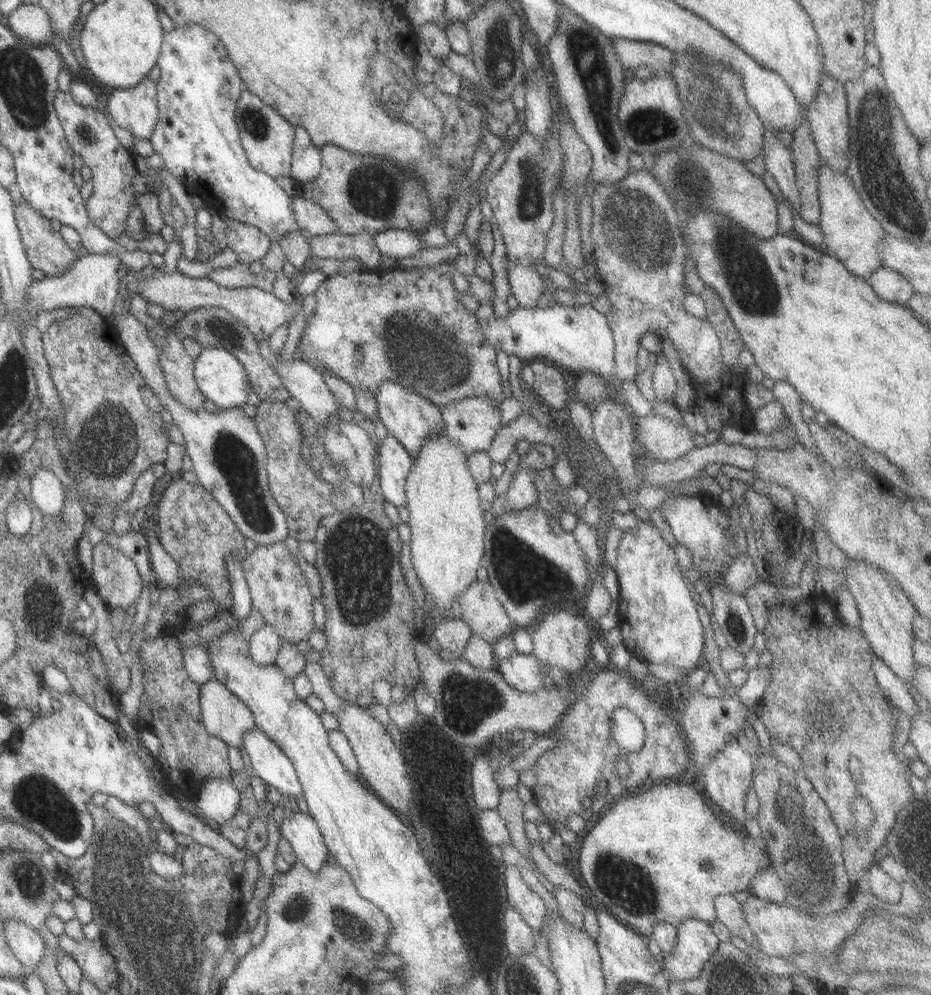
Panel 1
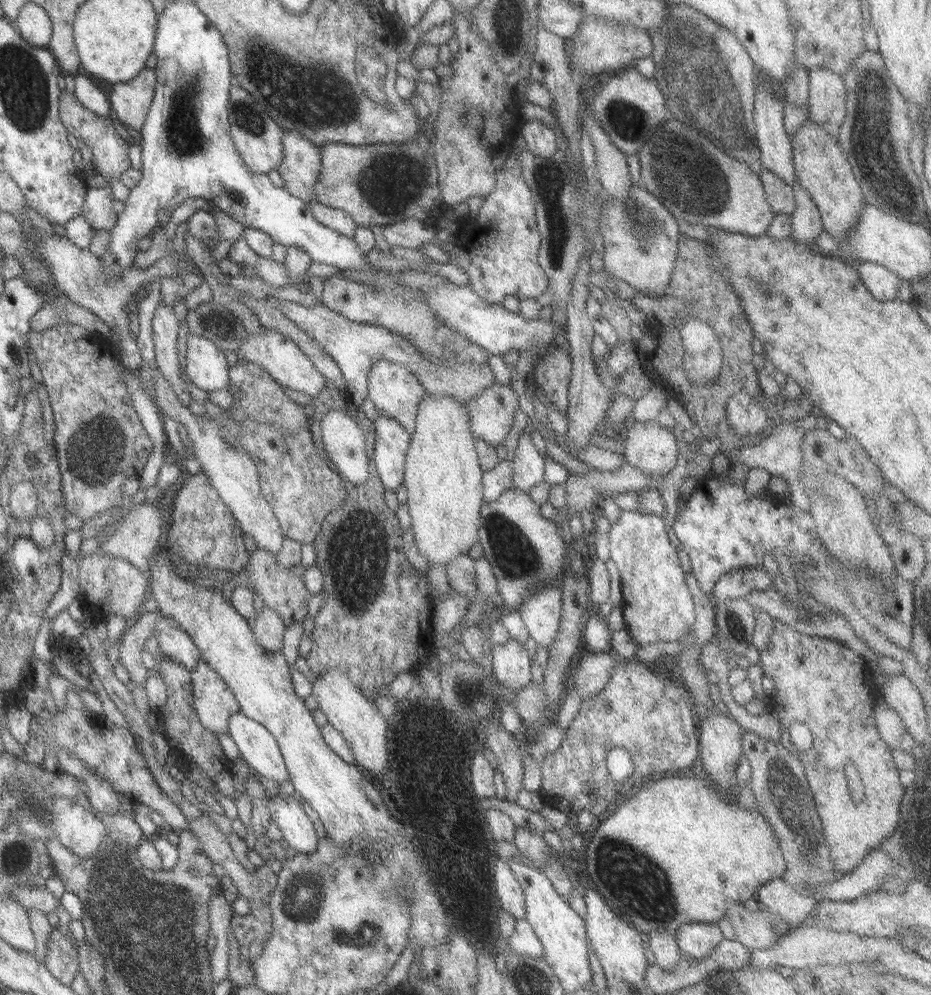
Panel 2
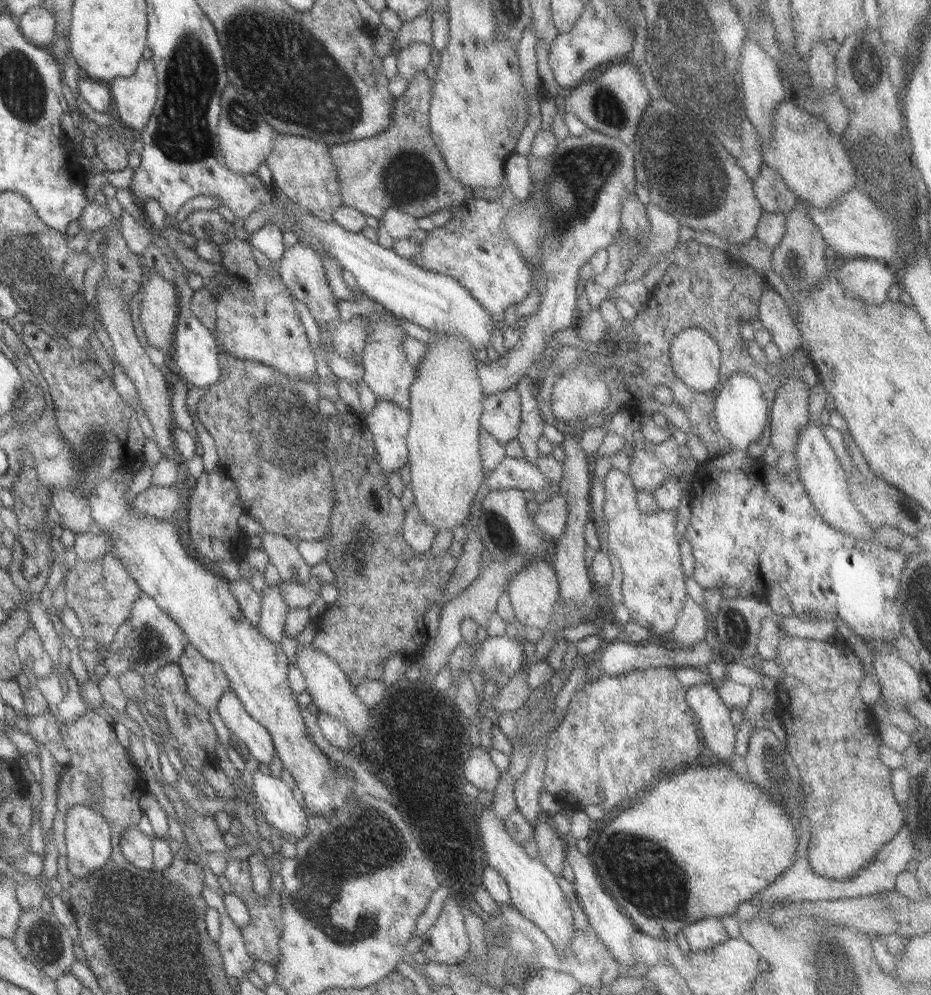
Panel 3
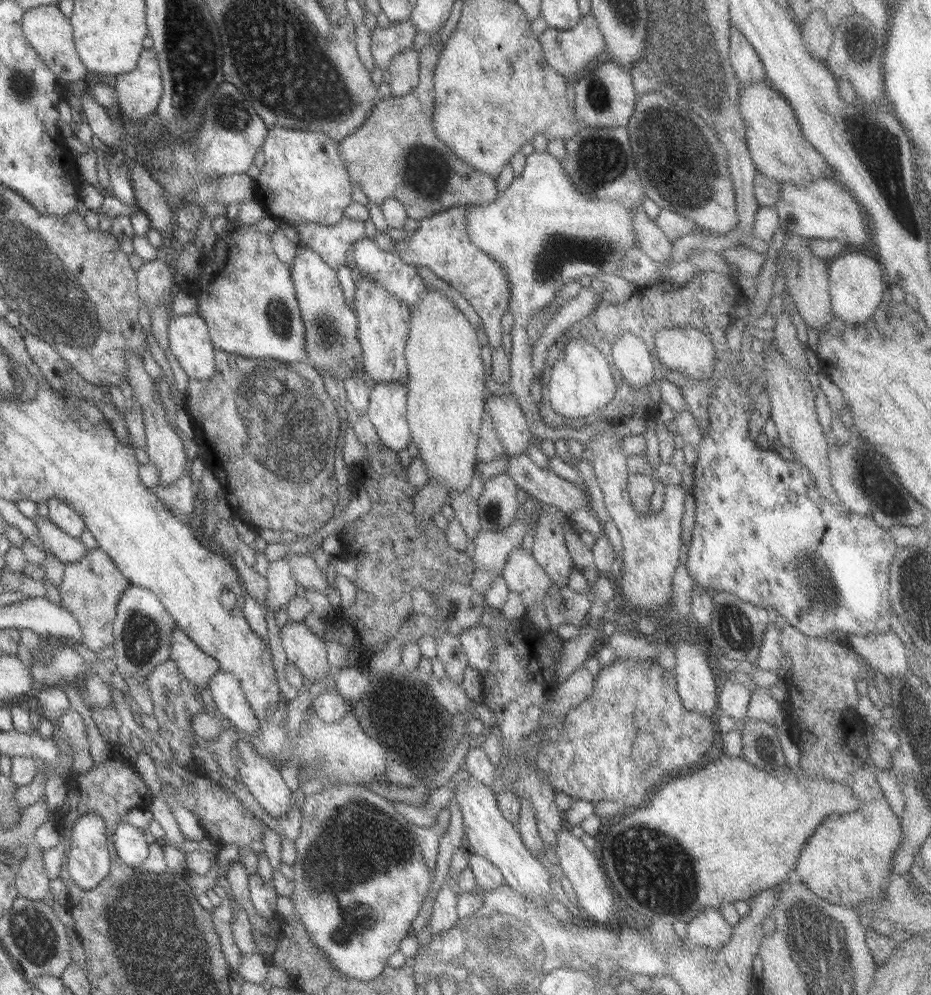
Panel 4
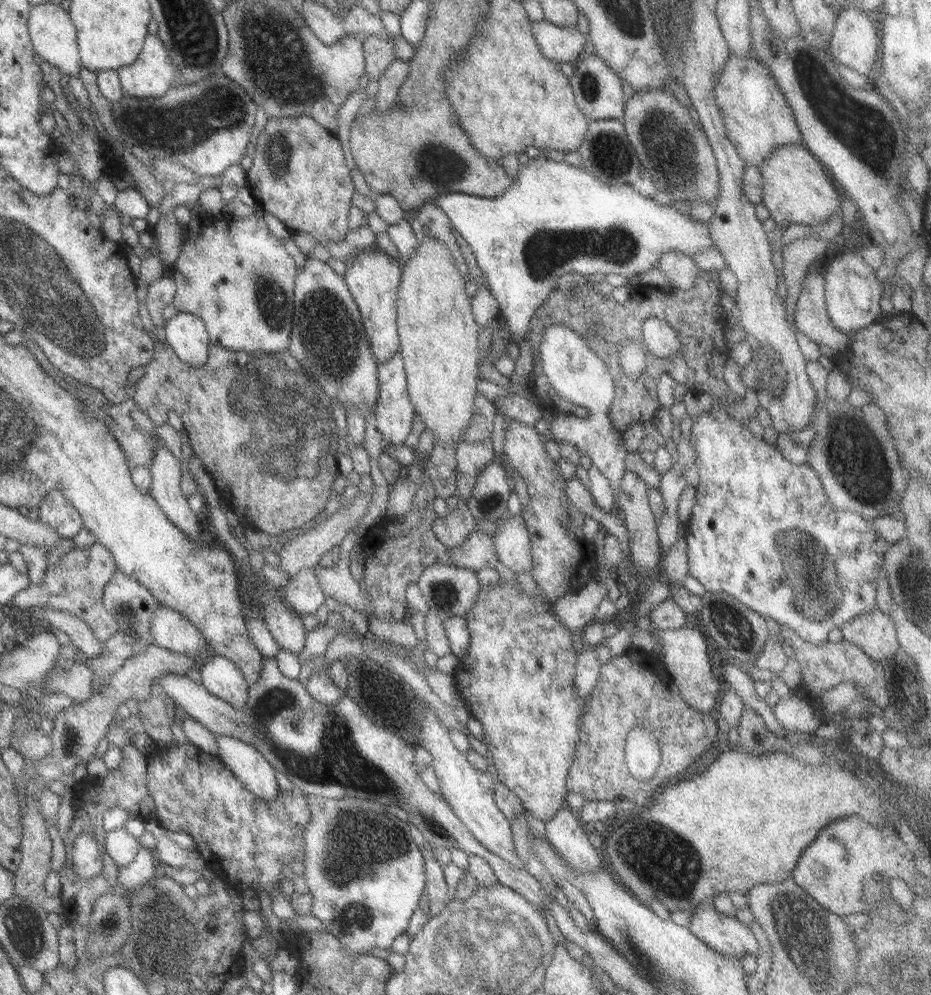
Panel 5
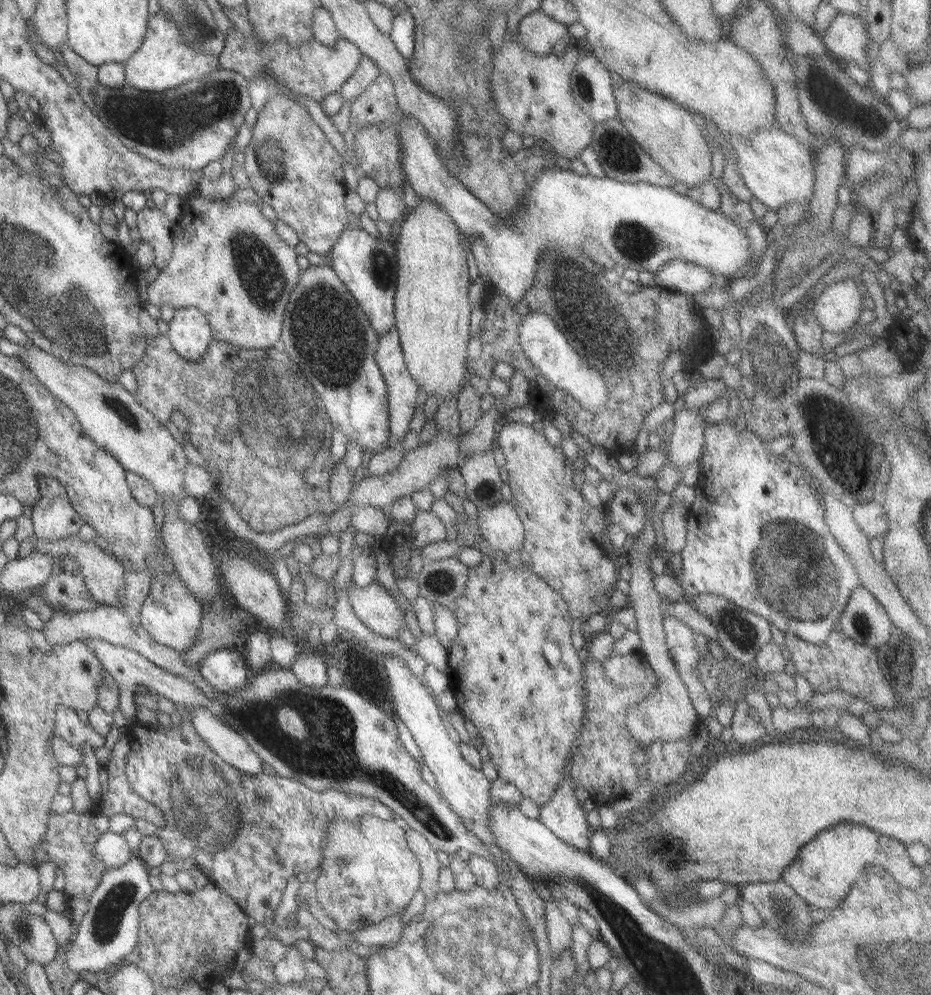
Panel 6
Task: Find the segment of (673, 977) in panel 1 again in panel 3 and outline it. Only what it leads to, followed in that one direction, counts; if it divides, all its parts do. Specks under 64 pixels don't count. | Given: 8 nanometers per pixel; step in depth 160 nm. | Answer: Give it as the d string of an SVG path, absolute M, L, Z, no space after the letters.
M702 918L684 926L682 932L692 952L704 952L728 939L718 918Z

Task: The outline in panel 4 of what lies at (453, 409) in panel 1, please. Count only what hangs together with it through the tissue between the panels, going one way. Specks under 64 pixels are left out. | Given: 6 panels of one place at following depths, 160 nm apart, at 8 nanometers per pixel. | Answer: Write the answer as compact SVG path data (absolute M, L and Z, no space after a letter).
M491 394L484 399L484 408L492 422L496 437L509 458L527 454L525 448L533 440L520 406L512 397Z

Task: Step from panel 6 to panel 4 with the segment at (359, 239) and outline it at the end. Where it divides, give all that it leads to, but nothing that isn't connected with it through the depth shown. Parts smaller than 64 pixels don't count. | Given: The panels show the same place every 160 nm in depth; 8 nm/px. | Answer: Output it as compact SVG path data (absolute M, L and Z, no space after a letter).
M361 275L354 283L353 304L357 322L356 337L364 374L374 384L378 382L405 384L407 369L404 348L409 334L409 309L367 275Z

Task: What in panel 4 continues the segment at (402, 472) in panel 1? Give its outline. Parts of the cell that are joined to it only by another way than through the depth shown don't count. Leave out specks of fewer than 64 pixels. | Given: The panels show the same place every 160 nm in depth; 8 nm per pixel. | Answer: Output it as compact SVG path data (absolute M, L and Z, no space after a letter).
M378 382L372 386L364 410L375 434L386 449L397 454L410 442L406 423L406 388L400 382Z

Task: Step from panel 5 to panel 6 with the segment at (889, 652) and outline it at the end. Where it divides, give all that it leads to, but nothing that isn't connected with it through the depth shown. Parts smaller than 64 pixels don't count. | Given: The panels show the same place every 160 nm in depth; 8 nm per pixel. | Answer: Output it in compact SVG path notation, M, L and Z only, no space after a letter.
M861 586L852 590L837 621L847 638L871 649L879 649L892 635L892 624L883 607Z

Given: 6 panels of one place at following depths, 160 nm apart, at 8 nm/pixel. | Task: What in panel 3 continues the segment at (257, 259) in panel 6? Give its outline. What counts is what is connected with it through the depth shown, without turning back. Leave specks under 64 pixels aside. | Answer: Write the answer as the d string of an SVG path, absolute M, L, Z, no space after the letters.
M258 268L258 282L256 284L248 284L243 283L244 291L248 294L246 298L237 298L236 294L231 294L230 292L224 292L216 297L216 305L215 305L215 321L213 326L213 336L215 340L223 346L223 352L230 354L233 358L237 358L239 360L248 360L251 362L258 362L265 366L270 366L280 372L283 376L286 376L289 380L297 380L300 382L301 380L308 380L308 378L315 377L315 369L316 362L314 359L314 354L312 352L312 348L309 346L309 341L306 339L306 334L303 331L303 327L301 327L301 323L299 323L299 317L297 317L297 311L293 309L292 299L289 298L289 292L286 290L286 287L282 284L280 279L278 278L277 272L272 270L272 268Z

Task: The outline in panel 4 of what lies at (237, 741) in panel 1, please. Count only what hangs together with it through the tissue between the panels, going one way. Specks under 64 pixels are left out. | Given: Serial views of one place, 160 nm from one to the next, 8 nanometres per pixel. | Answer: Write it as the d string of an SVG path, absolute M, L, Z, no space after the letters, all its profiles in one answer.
M178 628L170 634L168 659L175 664L183 679L197 690L207 687L209 679L220 670L217 662L201 652Z

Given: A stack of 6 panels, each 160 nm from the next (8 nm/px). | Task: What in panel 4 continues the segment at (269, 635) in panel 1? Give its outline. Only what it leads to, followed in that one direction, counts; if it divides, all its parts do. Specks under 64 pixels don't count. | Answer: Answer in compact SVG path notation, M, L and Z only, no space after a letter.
M286 558L269 562L264 577L267 587L264 606L266 612L274 616L278 610L284 610L286 602L294 597L298 586L292 580Z

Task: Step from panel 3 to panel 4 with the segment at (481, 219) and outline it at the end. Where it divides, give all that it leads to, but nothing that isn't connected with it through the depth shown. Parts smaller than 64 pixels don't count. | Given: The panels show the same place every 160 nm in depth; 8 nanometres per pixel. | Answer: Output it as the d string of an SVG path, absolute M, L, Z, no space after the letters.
M452 207L429 216L429 219L417 222L417 229L412 236L406 241L397 244L394 242L391 254L397 256L404 264L429 268L431 274L435 274L450 288L457 290L481 320L489 348L500 344L502 331L499 319L507 307L509 284L504 275L505 271L497 265L497 262L493 262L487 254L481 253L481 250L477 250L477 246L473 246L467 240L465 208Z

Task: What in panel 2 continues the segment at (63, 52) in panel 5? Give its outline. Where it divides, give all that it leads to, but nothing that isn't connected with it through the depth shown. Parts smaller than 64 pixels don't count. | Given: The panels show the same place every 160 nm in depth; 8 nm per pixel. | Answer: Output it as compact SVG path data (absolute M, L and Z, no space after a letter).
M25 3L11 22L20 38L33 47L45 48L51 34L50 18L40 6Z

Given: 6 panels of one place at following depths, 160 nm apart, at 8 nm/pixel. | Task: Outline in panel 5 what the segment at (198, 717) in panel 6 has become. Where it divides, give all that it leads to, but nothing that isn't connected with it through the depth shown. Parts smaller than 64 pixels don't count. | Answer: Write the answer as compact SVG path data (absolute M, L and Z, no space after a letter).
M213 735L218 748L217 758L231 774L247 788L247 791L263 801L271 803L279 792L273 767L251 745L224 735Z

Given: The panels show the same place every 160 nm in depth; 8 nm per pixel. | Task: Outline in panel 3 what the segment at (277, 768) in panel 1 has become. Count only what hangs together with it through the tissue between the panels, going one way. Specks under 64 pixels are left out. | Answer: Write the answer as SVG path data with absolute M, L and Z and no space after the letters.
M231 690L225 691L217 700L216 711L227 731L242 745L243 754L251 754L257 762L269 765L274 756L269 734L247 715Z

